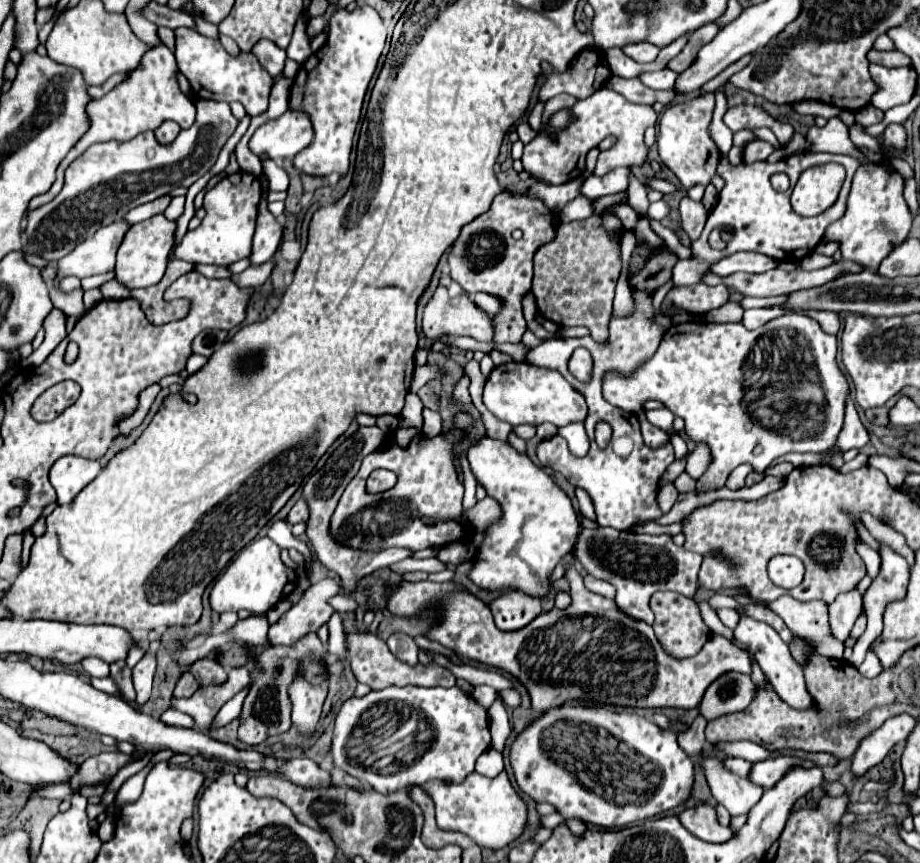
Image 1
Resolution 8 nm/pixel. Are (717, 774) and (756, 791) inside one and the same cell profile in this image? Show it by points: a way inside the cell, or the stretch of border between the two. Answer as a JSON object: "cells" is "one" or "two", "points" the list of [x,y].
{"cells":"one","points":[[744,797]]}

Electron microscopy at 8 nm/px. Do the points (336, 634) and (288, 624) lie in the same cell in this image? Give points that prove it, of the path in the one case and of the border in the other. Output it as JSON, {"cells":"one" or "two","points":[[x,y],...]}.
{"cells":"two","points":[[327,623],[330,621],[332,614],[336,612]]}

